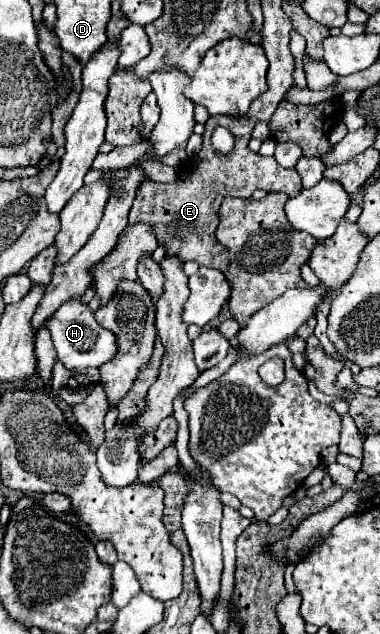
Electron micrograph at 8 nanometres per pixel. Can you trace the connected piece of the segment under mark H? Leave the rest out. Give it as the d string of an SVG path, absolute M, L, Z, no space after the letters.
M78 296L62 304L46 320L46 328L50 330L58 358L66 368L100 368L116 354L116 336L112 336L112 332L106 332L106 328L100 328L100 324L96 324L94 314L88 310L88 306L80 304Z

